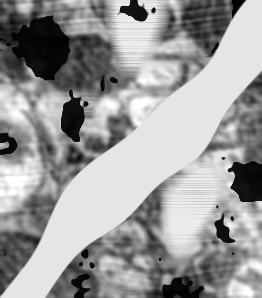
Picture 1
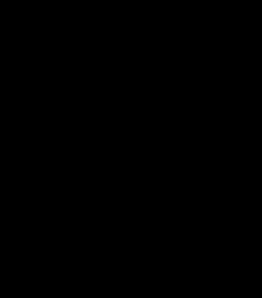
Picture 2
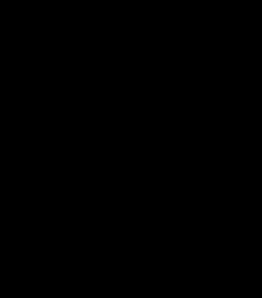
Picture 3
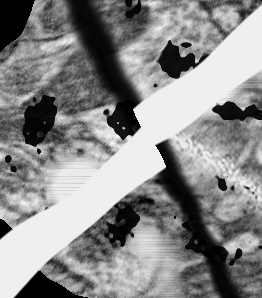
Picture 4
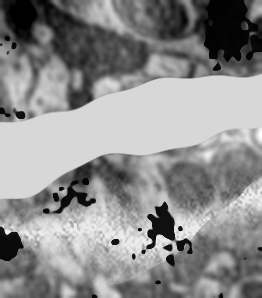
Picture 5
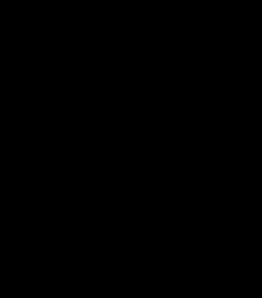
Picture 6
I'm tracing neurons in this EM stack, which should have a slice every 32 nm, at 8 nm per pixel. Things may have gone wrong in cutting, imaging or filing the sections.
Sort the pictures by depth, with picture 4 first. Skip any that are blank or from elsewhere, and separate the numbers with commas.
4, 5, 1

